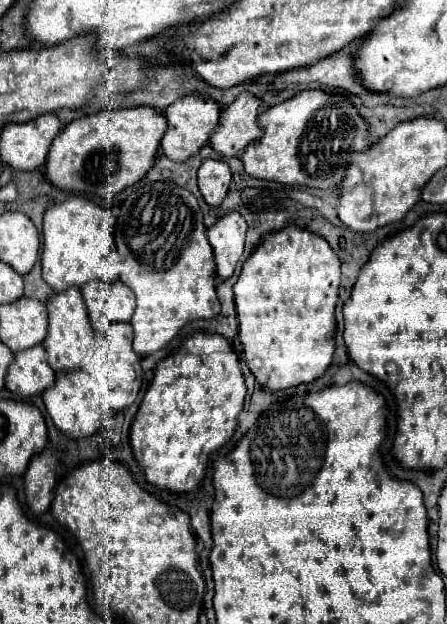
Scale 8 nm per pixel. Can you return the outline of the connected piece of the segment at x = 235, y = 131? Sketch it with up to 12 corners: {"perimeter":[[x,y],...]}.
{"perimeter":[[242,93],[222,109],[210,145],[234,157],[264,135],[258,125],[262,99]]}

